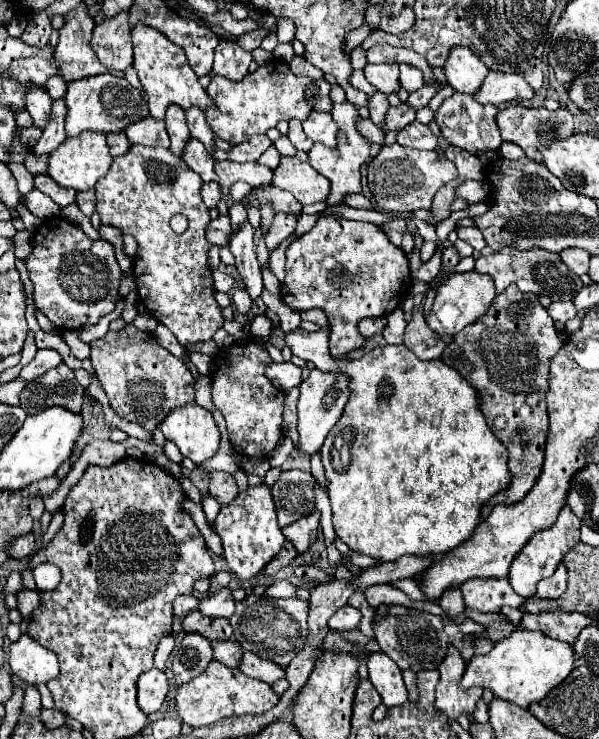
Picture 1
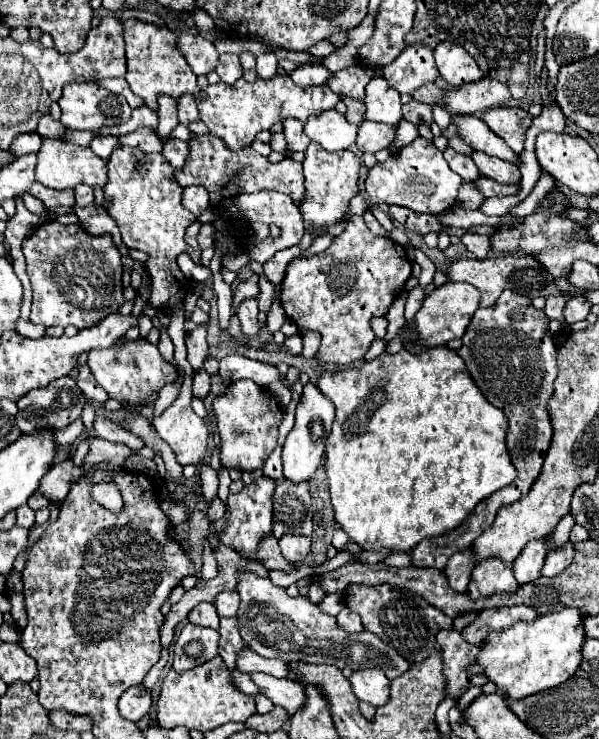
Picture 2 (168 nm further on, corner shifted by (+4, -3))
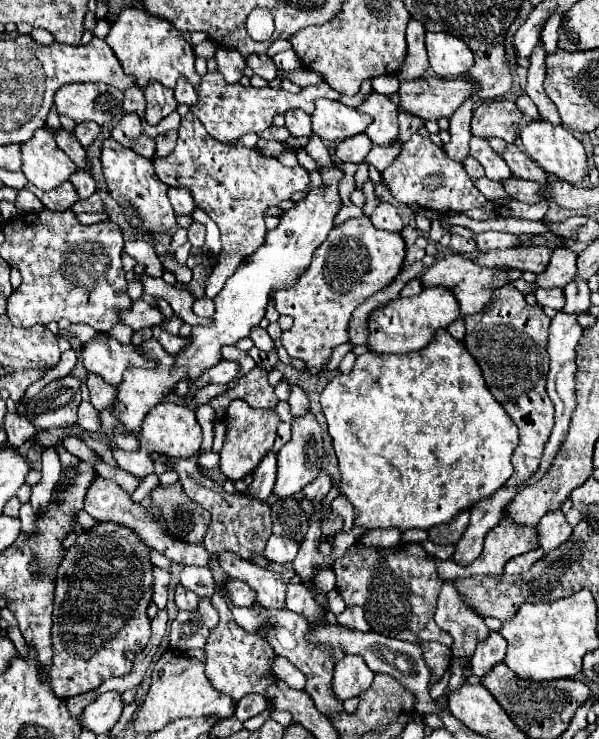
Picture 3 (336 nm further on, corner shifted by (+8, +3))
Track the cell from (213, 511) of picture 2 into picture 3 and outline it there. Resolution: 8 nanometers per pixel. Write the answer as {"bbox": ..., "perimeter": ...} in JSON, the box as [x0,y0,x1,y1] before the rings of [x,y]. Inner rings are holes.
{"bbox":[151,482,211,544],"perimeter":[[[179,482],[169,486],[159,484],[157,488],[151,490],[151,500],[153,500],[153,506],[165,518],[167,532],[173,538],[189,544],[203,542],[211,516],[205,508],[201,508],[197,502],[185,496]]]}

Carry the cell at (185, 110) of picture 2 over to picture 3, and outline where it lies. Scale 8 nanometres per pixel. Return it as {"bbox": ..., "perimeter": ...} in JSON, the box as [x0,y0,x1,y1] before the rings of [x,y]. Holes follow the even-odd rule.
{"bbox":[175,78,197,106],"perimeter":[[[185,78],[177,80],[177,86],[175,86],[175,98],[177,98],[179,104],[187,104],[187,106],[197,104],[197,92],[195,92],[195,88],[193,88]]]}

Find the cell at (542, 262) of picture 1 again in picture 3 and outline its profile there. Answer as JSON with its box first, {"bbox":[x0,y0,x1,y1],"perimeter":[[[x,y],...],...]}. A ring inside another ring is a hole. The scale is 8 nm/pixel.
{"bbox":[421,254,521,316],"perimeter":[[[447,254],[443,260],[439,260],[437,264],[425,268],[423,276],[421,276],[421,284],[423,288],[429,286],[443,286],[449,288],[453,292],[453,296],[457,298],[459,304],[459,312],[461,316],[469,316],[469,314],[477,314],[491,298],[493,290],[499,286],[505,286],[511,280],[521,278],[519,270],[503,270],[503,268],[481,268],[477,264],[473,264],[473,260],[461,256],[461,254]]]}

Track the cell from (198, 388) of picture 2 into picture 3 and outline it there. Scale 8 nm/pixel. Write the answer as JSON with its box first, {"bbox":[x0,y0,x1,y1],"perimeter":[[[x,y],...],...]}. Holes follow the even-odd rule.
{"bbox":[209,368,277,416],"perimeter":[[[253,368],[247,376],[237,380],[237,386],[229,392],[217,396],[209,404],[215,408],[217,416],[225,416],[225,408],[235,400],[245,400],[251,408],[275,408],[277,398],[273,394],[273,386],[267,382],[267,372],[261,368]]]}

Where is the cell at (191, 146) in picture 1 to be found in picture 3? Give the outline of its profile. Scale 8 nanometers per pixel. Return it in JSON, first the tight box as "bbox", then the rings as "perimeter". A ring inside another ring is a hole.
{"bbox":[155,130,177,156],"perimeter":[[[169,130],[169,132],[165,132],[165,134],[159,134],[159,136],[155,138],[155,142],[157,142],[157,154],[159,154],[159,156],[171,154],[173,148],[175,148],[175,142],[177,142],[177,130]]]}

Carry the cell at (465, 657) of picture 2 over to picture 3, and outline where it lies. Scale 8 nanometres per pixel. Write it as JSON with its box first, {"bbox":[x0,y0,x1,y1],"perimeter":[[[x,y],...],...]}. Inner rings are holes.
{"bbox":[435,580,489,658],"perimeter":[[[445,580],[439,592],[435,622],[453,636],[453,658],[471,658],[477,642],[483,642],[489,636],[489,628],[481,614],[473,612],[473,608],[461,600],[461,594],[451,580]]]}

